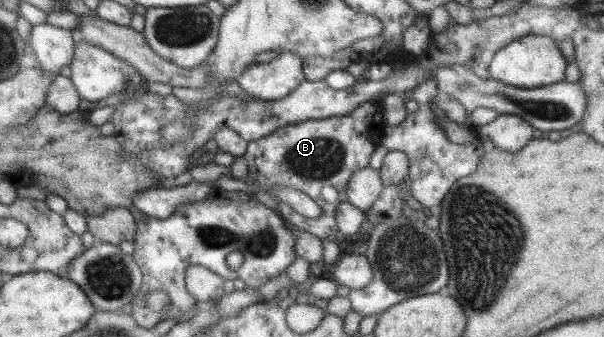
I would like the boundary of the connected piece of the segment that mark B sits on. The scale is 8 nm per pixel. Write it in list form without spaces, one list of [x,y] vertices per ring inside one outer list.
[[[367,101],[347,114],[281,125],[267,135],[247,142],[243,158],[251,179],[263,190],[275,187],[297,189],[309,195],[321,208],[321,216],[316,219],[303,218],[283,202],[277,204],[275,210],[290,225],[321,240],[325,265],[333,265],[339,259],[337,241],[327,239],[327,235],[338,234],[334,214],[339,203],[347,201],[347,181],[354,172],[368,166],[373,149],[381,144],[385,126],[381,104]]]

